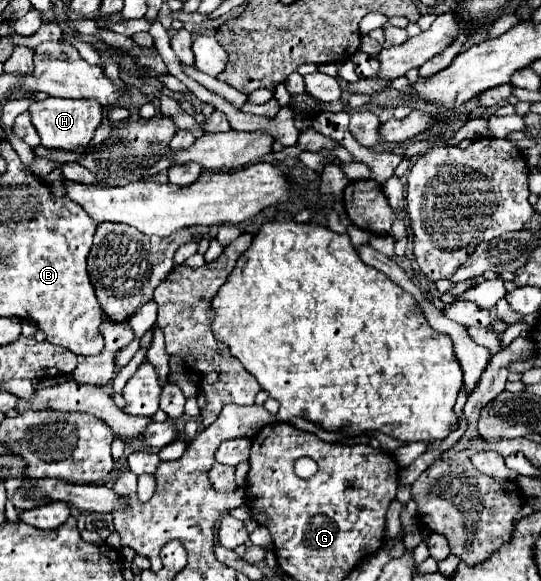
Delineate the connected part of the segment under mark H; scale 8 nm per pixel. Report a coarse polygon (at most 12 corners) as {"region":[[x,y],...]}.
{"region":[[91,100],[29,106],[43,148],[83,154],[103,120]]}

